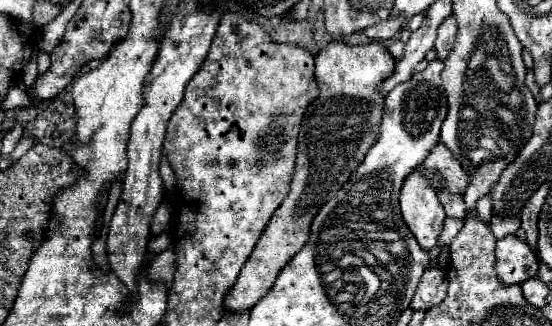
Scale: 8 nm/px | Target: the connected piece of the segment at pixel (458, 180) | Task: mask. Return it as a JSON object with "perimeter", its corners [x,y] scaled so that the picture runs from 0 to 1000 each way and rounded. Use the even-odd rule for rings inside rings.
{"perimeter":[[[793,436],[779,460],[775,485],[764,497],[764,515],[775,528],[790,528],[801,552],[801,577],[812,589],[841,595],[841,583],[851,558],[844,528],[833,521],[833,491],[826,491],[822,472],[801,436]]]}

